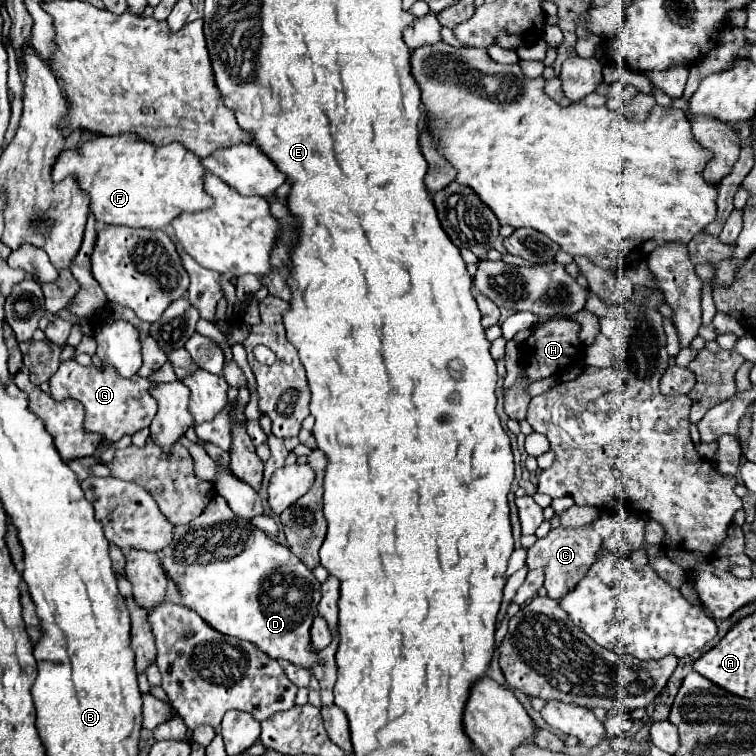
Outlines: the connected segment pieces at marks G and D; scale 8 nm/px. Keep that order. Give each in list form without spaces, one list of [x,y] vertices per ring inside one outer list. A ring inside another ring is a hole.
[[[75,359],[63,361],[57,373],[49,379],[49,395],[53,399],[77,399],[85,407],[85,431],[101,433],[107,445],[113,445],[123,435],[133,435],[151,425],[157,411],[157,401],[149,393],[151,387],[155,387],[155,381],[151,379],[139,375],[125,379],[112,365],[103,364],[103,370],[95,365],[83,367]]]
[[[217,495],[217,497],[205,507],[205,511],[203,511],[197,519],[193,519],[191,523],[175,525],[175,529],[173,529],[173,543],[167,545],[167,547],[163,547],[159,555],[161,555],[161,567],[163,567],[165,575],[177,585],[177,589],[179,589],[179,593],[181,593],[181,605],[187,607],[187,609],[193,609],[209,627],[213,627],[215,631],[219,631],[219,633],[223,633],[223,635],[237,637],[237,639],[241,639],[241,641],[249,641],[249,643],[253,643],[259,651],[263,651],[265,655],[269,655],[271,659],[277,659],[277,661],[289,661],[289,663],[293,663],[293,665],[297,665],[297,667],[305,667],[305,669],[313,669],[317,663],[321,663],[317,651],[311,647],[311,633],[309,633],[309,629],[311,629],[311,625],[313,625],[313,619],[317,617],[317,603],[319,603],[319,599],[321,599],[321,593],[319,593],[319,587],[321,587],[321,585],[319,585],[319,581],[315,579],[313,571],[307,569],[287,547],[283,547],[283,545],[279,545],[277,541],[273,541],[271,537],[267,537],[261,529],[257,529],[255,525],[247,523],[245,519],[239,519],[239,517],[227,507],[227,501],[225,501],[221,495]]]

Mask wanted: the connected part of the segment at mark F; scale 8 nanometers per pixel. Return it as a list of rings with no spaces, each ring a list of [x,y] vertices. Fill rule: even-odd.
[[[119,135],[119,137],[97,137],[73,147],[65,147],[53,167],[51,181],[59,183],[67,177],[75,177],[79,189],[83,189],[91,199],[91,213],[99,223],[105,225],[123,225],[123,227],[145,227],[145,229],[167,229],[171,219],[181,213],[195,213],[211,207],[211,197],[203,191],[201,177],[205,175],[205,167],[199,163],[197,155],[191,155],[179,143],[169,143],[163,147],[155,147],[137,139],[135,135]]]

